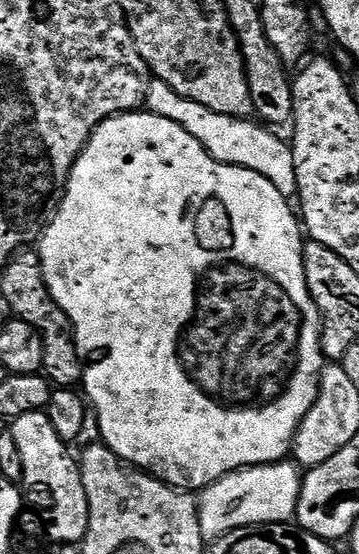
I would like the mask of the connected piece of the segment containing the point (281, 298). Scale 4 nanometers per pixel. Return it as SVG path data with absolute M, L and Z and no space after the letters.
M139 110L136 112L123 112L120 116L114 116L111 120L105 120L103 124L94 130L90 135L90 140L86 144L84 151L78 155L78 161L74 164L74 169L70 175L70 180L66 184L66 192L62 196L62 202L58 206L58 211L50 218L50 225L42 234L42 239L37 245L36 251L42 259L42 277L46 280L48 290L52 298L64 310L64 314L70 319L74 326L74 341L78 344L78 353L84 361L82 370L81 387L84 391L85 399L89 407L98 415L98 428L102 431L101 443L107 448L111 448L121 460L128 464L133 464L136 468L141 468L143 472L148 472L152 476L157 476L159 480L165 480L173 488L183 490L201 490L215 484L220 478L224 478L229 472L236 472L244 468L253 468L259 464L277 464L285 461L291 455L294 435L298 432L298 427L303 418L312 410L312 406L318 397L318 381L324 367L324 357L322 354L322 319L318 316L318 308L314 304L313 298L306 285L306 271L304 270L304 258L302 249L304 247L304 228L299 217L290 209L291 201L264 174L256 174L256 170L241 168L235 164L222 164L214 160L206 153L206 148L188 130L176 126L163 116L155 116L149 110Z

